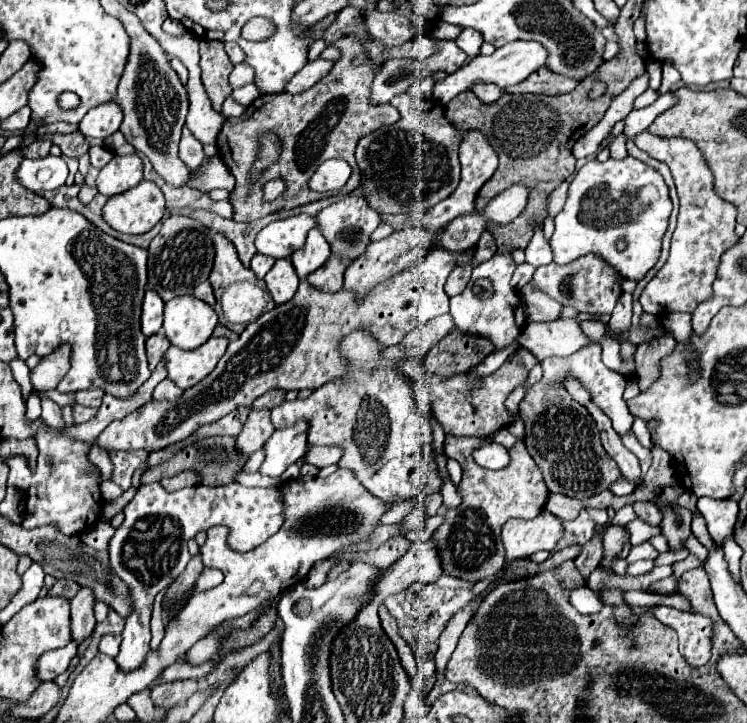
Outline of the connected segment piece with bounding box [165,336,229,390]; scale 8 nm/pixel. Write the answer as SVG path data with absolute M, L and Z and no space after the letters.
M211 336L203 346L195 350L181 350L177 346L171 346L165 352L167 378L173 380L183 390L195 386L215 368L215 364L227 350L227 344L229 344L227 338Z

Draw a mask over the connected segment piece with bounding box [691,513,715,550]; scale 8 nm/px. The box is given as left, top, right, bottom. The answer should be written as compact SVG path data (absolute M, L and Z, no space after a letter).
M700 513L695 514L692 520L691 529L699 542L708 550L712 550L713 548L715 548L715 544L708 533L705 519Z

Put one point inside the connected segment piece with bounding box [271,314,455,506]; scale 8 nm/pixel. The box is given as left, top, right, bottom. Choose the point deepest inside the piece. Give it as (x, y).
(370, 414)

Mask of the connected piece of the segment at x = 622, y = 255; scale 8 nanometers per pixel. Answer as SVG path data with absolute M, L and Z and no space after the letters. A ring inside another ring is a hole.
M631 156L623 160L589 160L581 170L575 172L569 192L567 192L567 202L563 210L555 216L555 232L551 236L551 248L555 252L555 262L557 264L569 264L581 256L595 254L601 256L607 264L611 264L623 278L639 282L659 260L661 256L661 240L667 230L667 222L671 216L671 200L669 200L669 190L667 184L663 182L661 174L653 170L651 166L643 164L641 160L635 160ZM617 238L623 238L627 242L627 250L619 252L615 248Z

